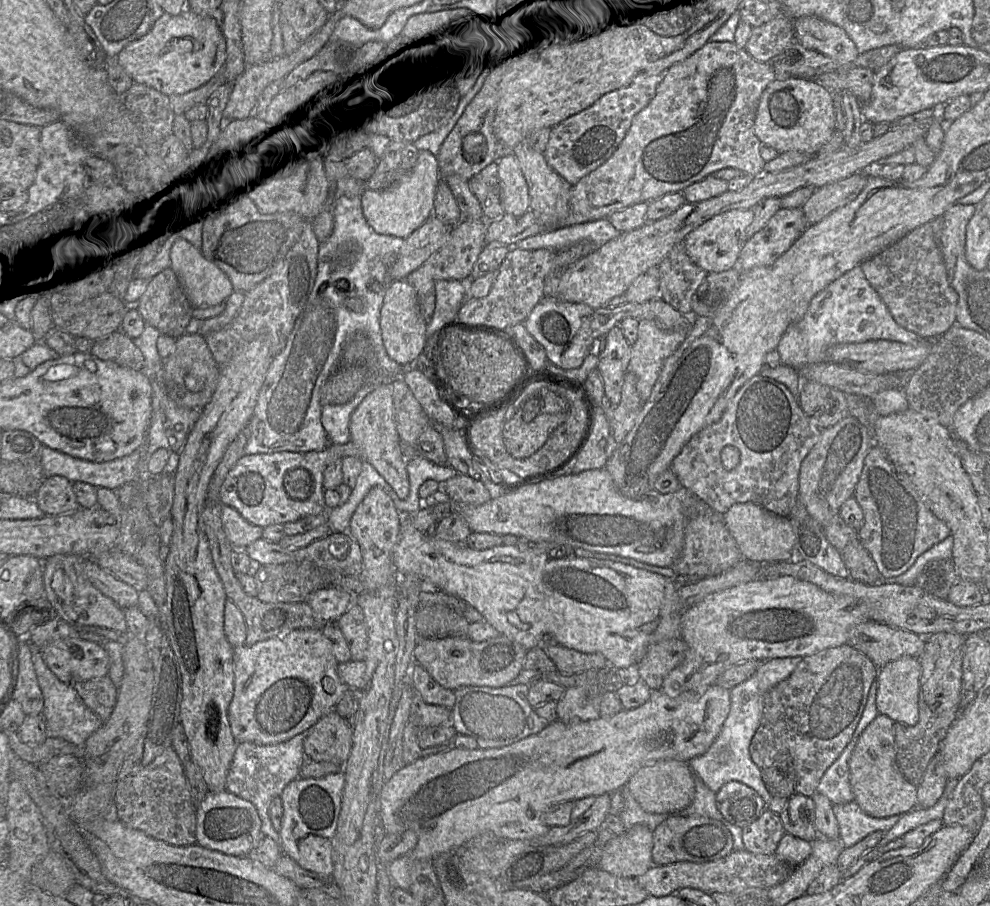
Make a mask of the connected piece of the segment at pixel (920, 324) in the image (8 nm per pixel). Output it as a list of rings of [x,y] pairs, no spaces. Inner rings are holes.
[[[943,215],[912,230],[896,243],[861,264],[867,281],[880,295],[895,321],[921,339],[937,339],[956,324],[958,294],[949,283],[943,256],[938,246],[942,228]]]

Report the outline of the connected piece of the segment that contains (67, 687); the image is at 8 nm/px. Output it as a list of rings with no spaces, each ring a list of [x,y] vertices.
[[[33,648],[32,661],[44,699],[41,715],[45,720],[48,735],[62,738],[77,746],[83,746],[85,741],[102,725],[102,720],[84,704],[72,685],[62,682],[48,668],[40,650]]]

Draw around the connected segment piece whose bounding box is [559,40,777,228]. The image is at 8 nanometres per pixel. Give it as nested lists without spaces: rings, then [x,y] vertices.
[[[709,40],[686,59],[669,67],[662,75],[662,80],[656,88],[654,98],[645,108],[634,116],[629,130],[613,155],[598,168],[581,178],[576,184],[570,186],[569,212],[563,222],[559,224],[559,227],[568,227],[588,221],[608,218],[613,213],[631,205],[641,202],[649,203],[666,194],[682,192],[690,185],[724,168],[738,169],[749,177],[756,177],[763,174],[766,162],[760,154],[763,145],[754,132],[754,123],[761,95],[766,87],[775,79],[777,79],[776,75],[769,62],[759,62],[755,60],[745,48],[738,47],[734,42],[726,41]]]

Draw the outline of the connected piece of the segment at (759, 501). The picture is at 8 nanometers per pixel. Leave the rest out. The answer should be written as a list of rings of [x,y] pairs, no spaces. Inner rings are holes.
[[[758,374],[737,391],[717,422],[703,428],[691,437],[673,459],[670,469],[677,476],[683,488],[720,514],[725,513],[736,503],[752,502],[777,516],[790,517],[798,499],[801,464],[819,441],[821,430],[805,414],[799,400],[786,385]],[[727,445],[735,446],[740,452],[740,462],[733,469],[726,469],[721,461],[721,451]]]

